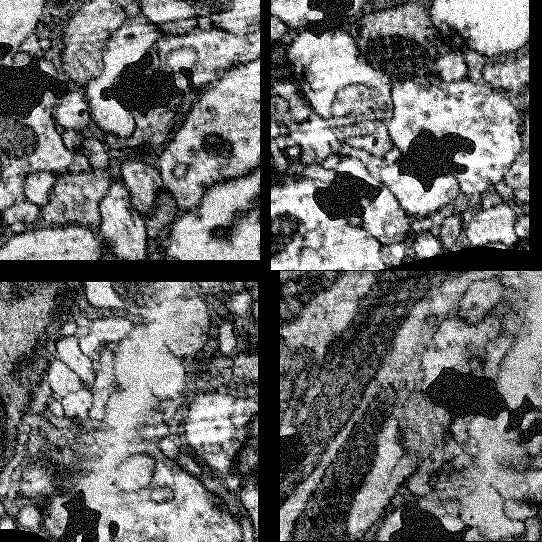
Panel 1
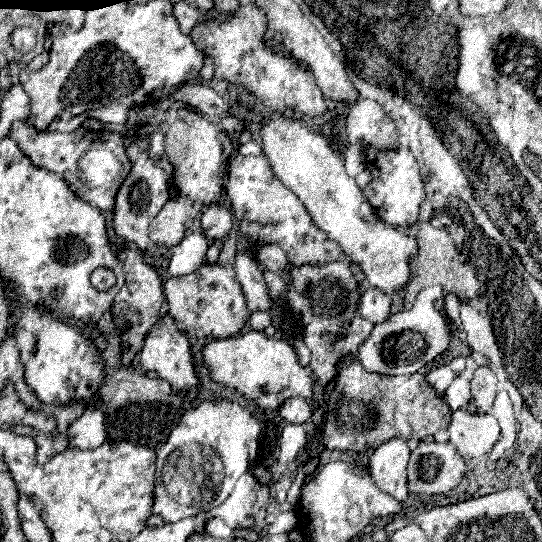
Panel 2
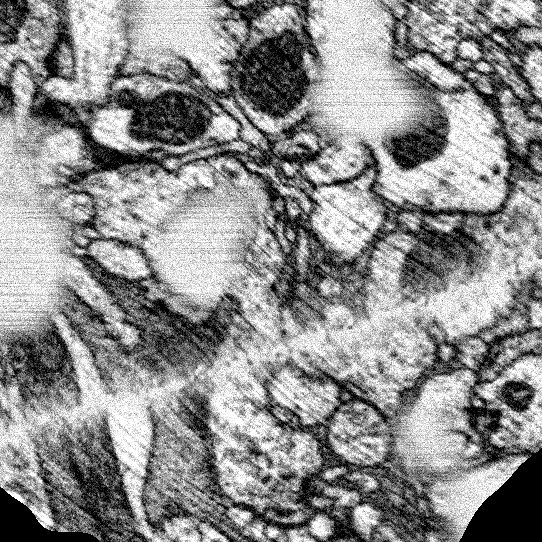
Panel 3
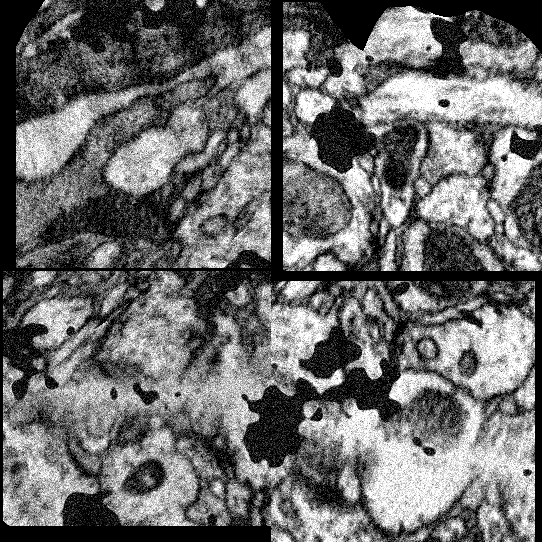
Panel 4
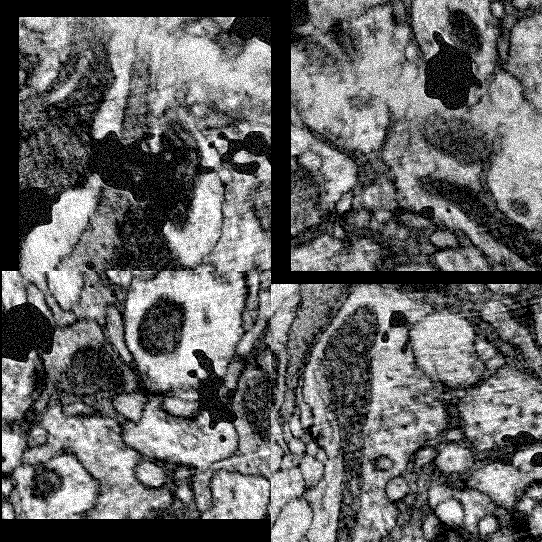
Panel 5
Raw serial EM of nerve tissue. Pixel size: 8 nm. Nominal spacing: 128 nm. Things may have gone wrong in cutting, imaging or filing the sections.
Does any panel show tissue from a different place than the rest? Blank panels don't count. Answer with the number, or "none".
none

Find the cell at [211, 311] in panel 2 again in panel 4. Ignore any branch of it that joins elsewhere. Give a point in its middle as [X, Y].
[321, 302]

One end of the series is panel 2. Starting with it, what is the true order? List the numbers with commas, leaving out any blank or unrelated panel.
2, 1, 4, 3, 5

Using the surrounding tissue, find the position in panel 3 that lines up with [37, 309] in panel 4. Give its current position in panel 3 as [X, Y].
[296, 428]

